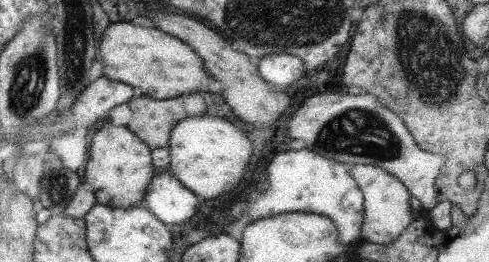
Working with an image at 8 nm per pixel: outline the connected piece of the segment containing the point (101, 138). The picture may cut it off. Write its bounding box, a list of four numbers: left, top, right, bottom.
[83,122,154,208]

